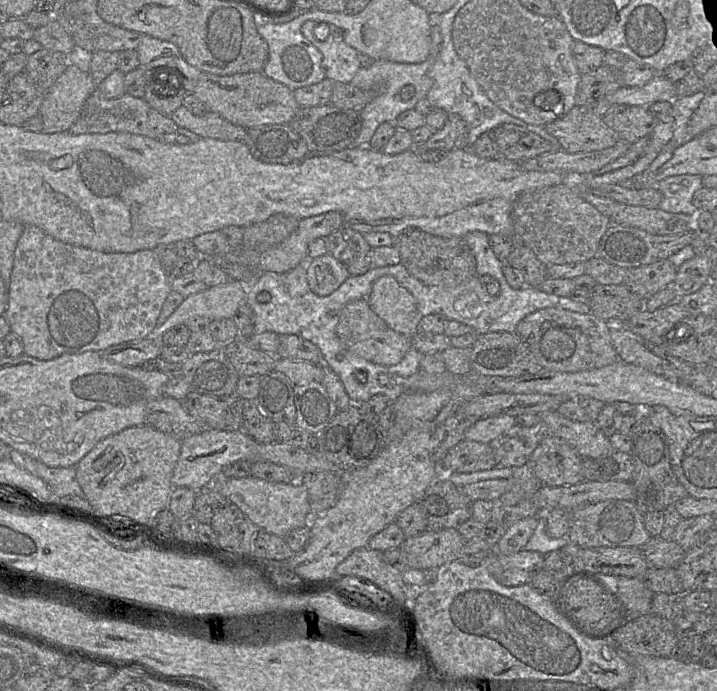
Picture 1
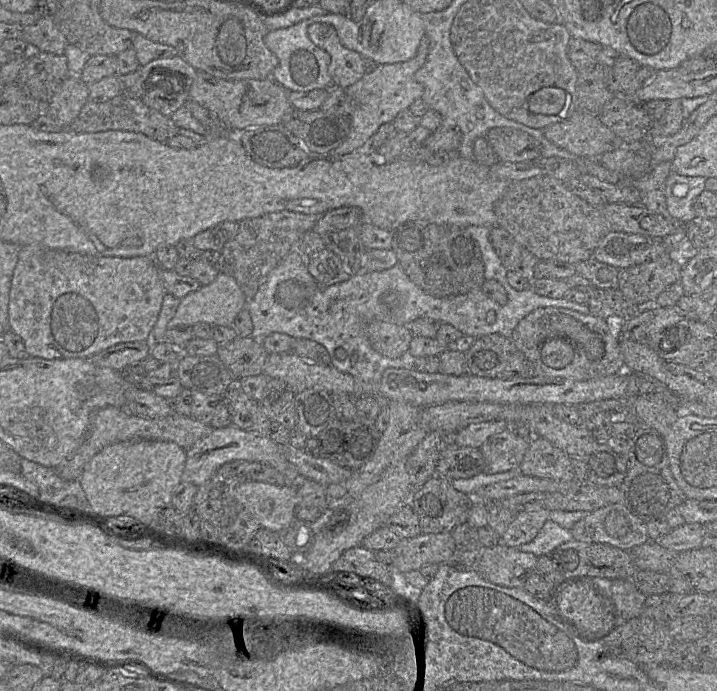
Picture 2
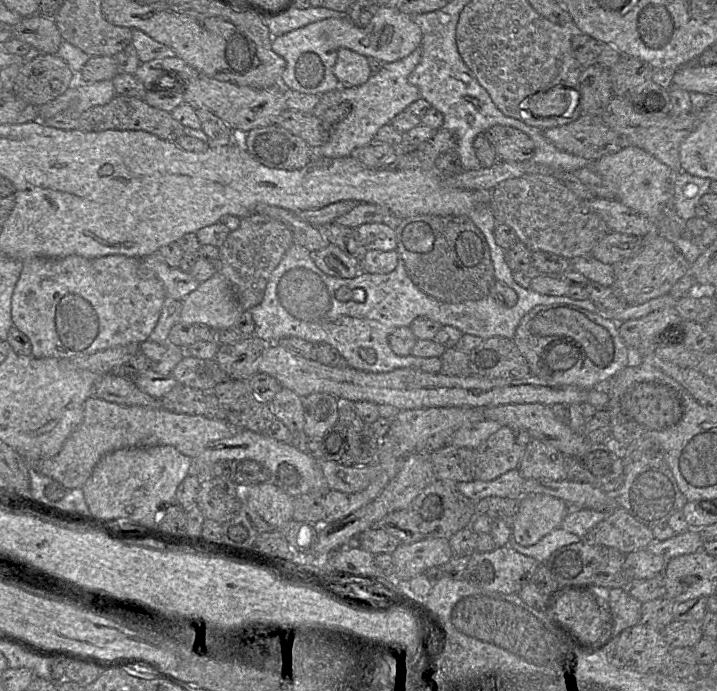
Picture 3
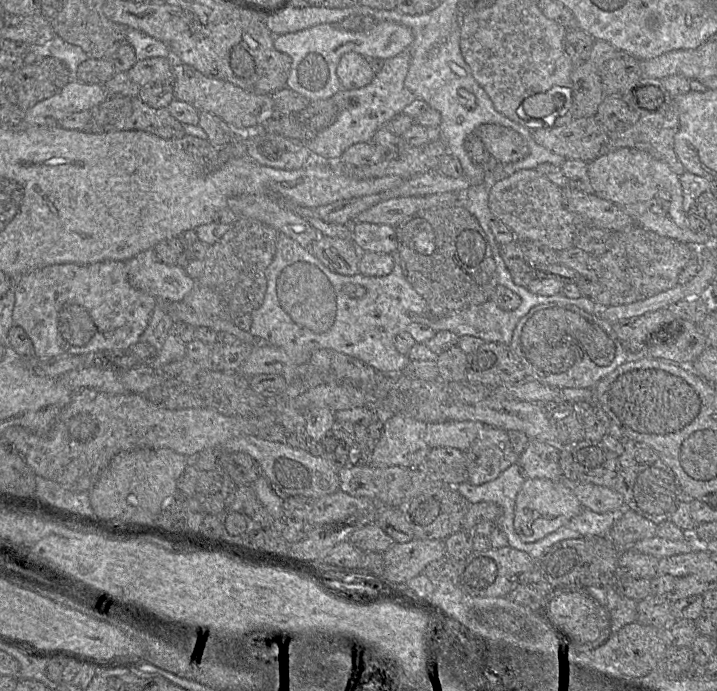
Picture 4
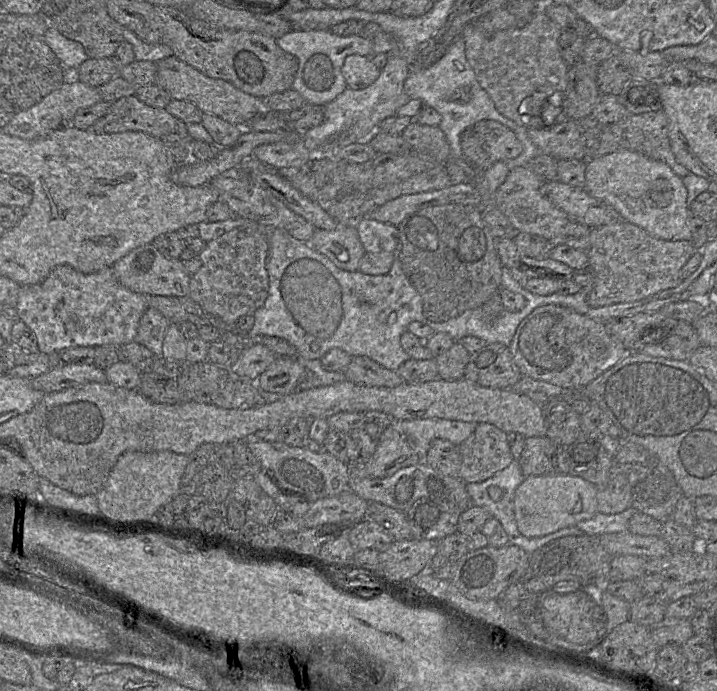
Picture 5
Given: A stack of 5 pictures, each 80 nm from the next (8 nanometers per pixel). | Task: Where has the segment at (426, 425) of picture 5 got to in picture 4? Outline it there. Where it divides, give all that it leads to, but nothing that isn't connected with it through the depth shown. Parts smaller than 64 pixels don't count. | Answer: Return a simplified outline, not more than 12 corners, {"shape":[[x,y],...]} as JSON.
{"shape":[[479,421],[427,423],[431,449],[465,452],[485,428]]}

